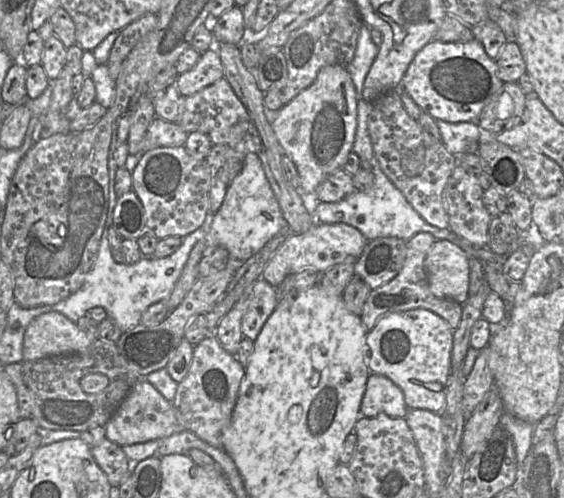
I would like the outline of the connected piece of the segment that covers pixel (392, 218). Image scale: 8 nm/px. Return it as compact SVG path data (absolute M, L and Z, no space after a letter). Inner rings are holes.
M358 96L357 100L357 127L356 127L356 134L355 139L352 147L352 152L356 153L361 160L368 161L371 166L371 172L374 174L374 183L371 188L365 191L358 191L355 190L350 195L346 196L340 201L337 202L320 202L320 209L331 209L335 211L332 214L332 217L334 221L338 223L344 223L348 224L357 230L359 230L362 235L369 241L374 240L379 237L396 237L400 238L402 240L409 240L411 239L415 234L419 232L426 232L430 233L433 237L435 237L437 240L448 240L452 242L453 244L459 246L461 249L467 251L468 256L471 258L476 258L481 261L490 261L493 262L496 266L496 269L499 271L502 271L503 265L506 262L506 260L509 258L509 256L506 256L505 254L496 254L492 252L488 247L485 248L476 248L474 246L470 246L465 244L460 238L457 237L457 235L452 232L450 229L442 229L434 227L430 224L428 224L409 204L409 202L406 200L404 195L394 186L394 184L387 178L387 176L383 173L383 171L380 169L379 163L374 155L373 147L371 143L371 139L368 132L368 124L367 124L367 118L370 112L370 103L365 101L362 97Z

